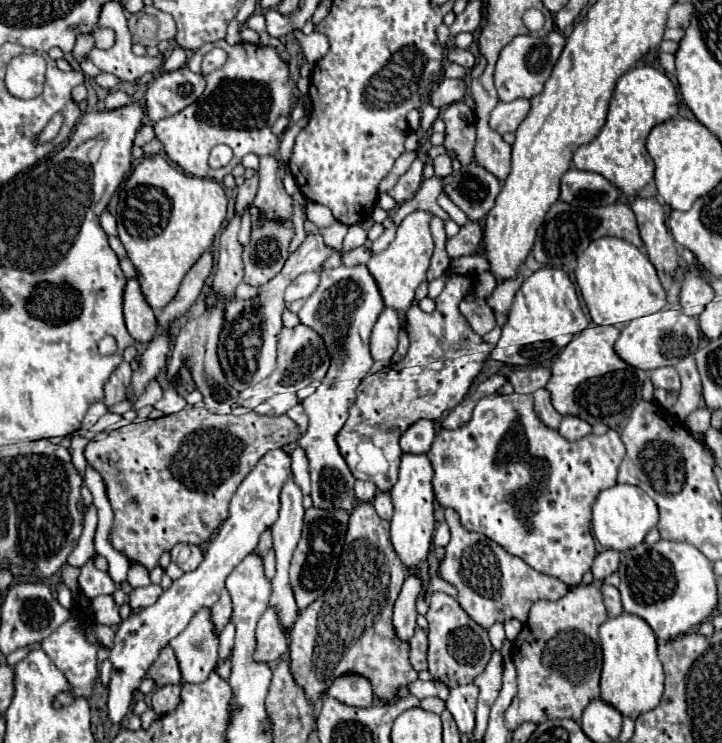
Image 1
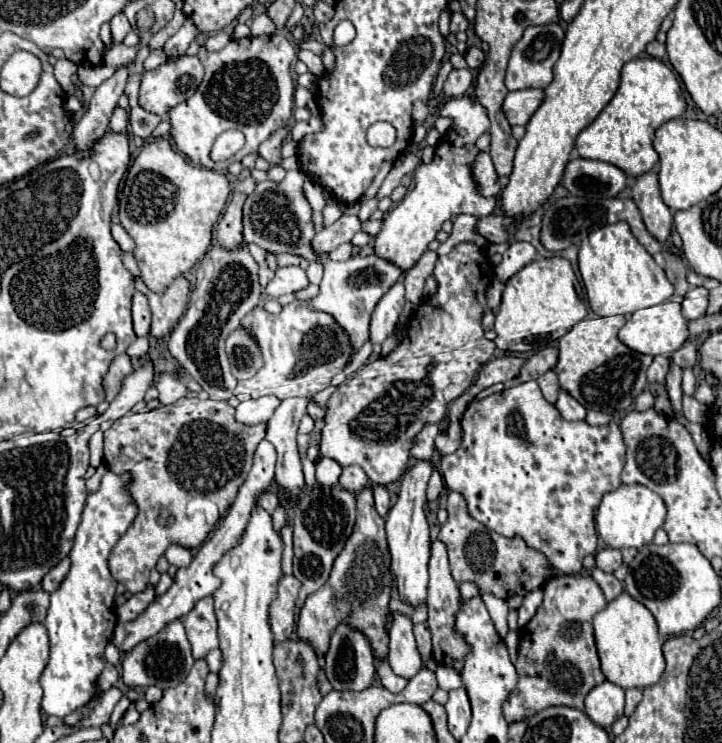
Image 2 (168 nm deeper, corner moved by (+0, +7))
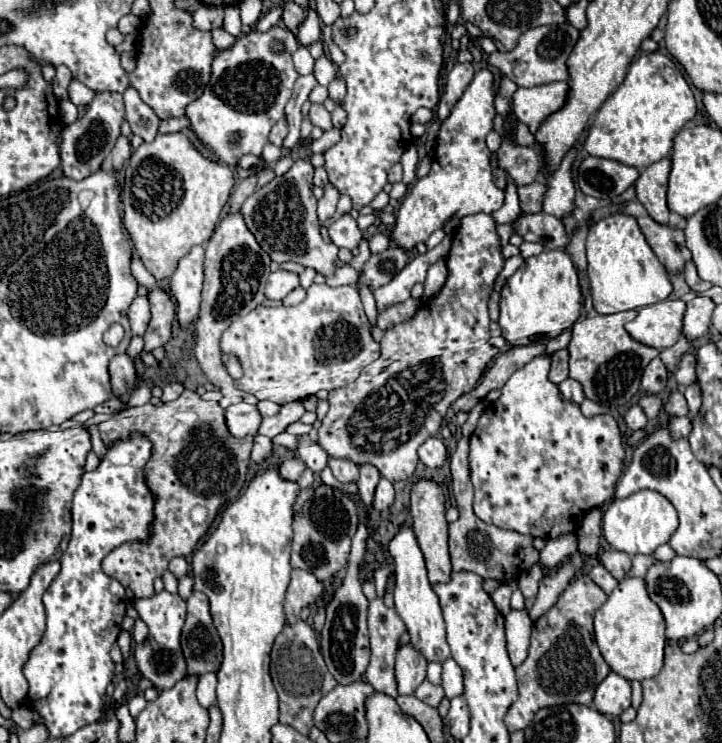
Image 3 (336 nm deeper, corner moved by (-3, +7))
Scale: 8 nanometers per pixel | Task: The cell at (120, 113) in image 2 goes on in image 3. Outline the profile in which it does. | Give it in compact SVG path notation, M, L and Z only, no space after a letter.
M121 135L121 137L117 139L113 151L111 151L111 167L113 167L115 171L119 171L129 157L131 157L131 143L129 143L127 137Z

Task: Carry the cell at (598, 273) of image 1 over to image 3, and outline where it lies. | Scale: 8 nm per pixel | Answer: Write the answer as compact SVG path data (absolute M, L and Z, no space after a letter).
M623 213L609 215L589 229L587 275L591 283L593 307L603 315L659 303L673 291L667 269L659 263L659 259L647 245L637 221Z

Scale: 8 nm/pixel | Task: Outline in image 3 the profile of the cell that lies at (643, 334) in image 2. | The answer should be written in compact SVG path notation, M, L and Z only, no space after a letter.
M665 299L655 305L647 305L635 311L637 317L625 325L627 333L655 349L667 349L677 343L683 331L683 313L685 313L685 303L677 299Z

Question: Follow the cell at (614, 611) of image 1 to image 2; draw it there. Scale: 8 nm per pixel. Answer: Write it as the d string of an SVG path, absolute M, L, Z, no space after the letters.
M594 567L592 569L592 579L600 585L600 589L602 589L602 593L604 593L604 597L606 597L606 601L612 601L612 599L616 599L622 591L624 591L624 585L612 575L612 573L604 573L602 569L598 569L598 567Z

